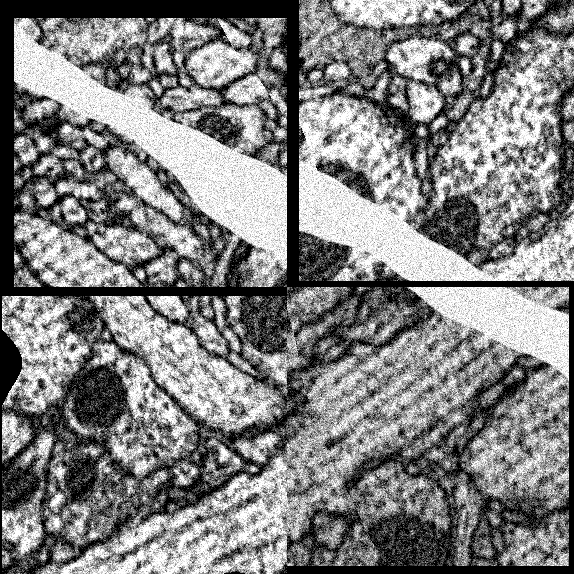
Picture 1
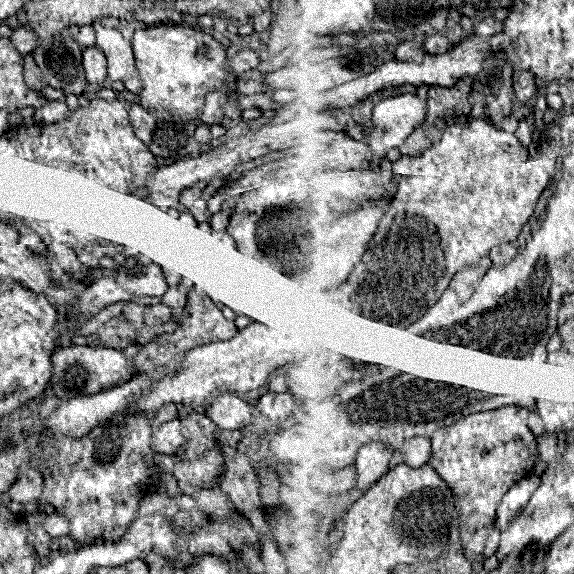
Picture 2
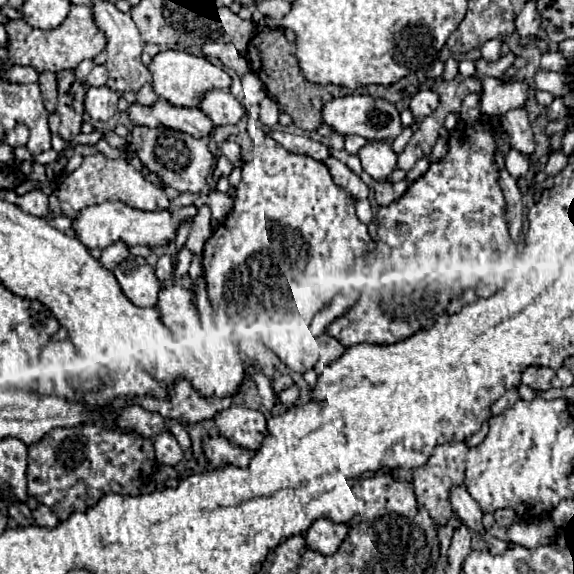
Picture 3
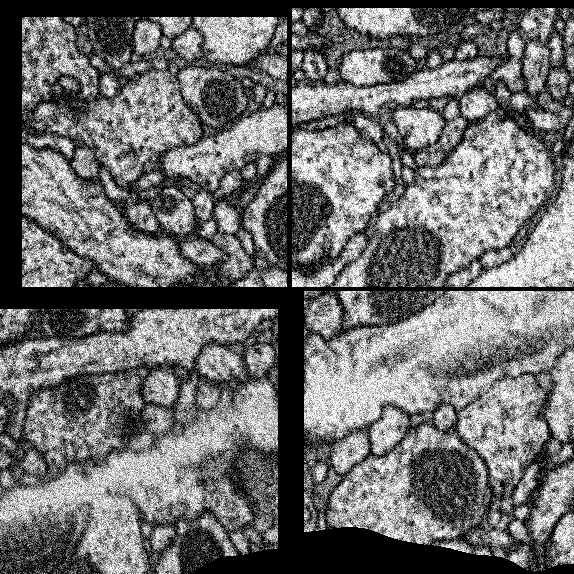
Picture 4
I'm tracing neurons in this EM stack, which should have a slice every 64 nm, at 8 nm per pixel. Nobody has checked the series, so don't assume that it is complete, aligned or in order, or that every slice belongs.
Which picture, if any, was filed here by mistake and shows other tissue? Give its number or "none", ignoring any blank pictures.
none

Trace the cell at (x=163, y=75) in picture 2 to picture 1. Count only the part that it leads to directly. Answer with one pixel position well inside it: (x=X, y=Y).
(x=218, y=65)

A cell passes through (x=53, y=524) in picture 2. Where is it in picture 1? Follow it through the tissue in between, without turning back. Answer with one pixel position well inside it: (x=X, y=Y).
(x=62, y=552)

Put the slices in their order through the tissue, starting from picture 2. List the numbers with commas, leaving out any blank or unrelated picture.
2, 4, 3, 1

